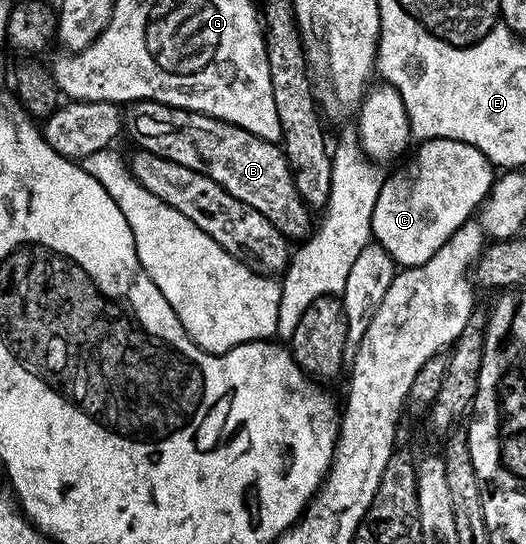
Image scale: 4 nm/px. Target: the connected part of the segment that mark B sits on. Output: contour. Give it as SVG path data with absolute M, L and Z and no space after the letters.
M142 99L133 103L126 111L126 131L132 134L135 146L142 151L149 151L166 161L178 161L178 165L186 165L222 185L226 193L238 197L246 205L258 209L273 225L281 231L289 241L304 241L313 230L313 212L304 204L298 189L294 185L292 170L283 150L275 143L267 143L262 137L250 133L233 123L203 115L197 111L187 111L184 107L171 107L165 103L153 103L150 99Z

